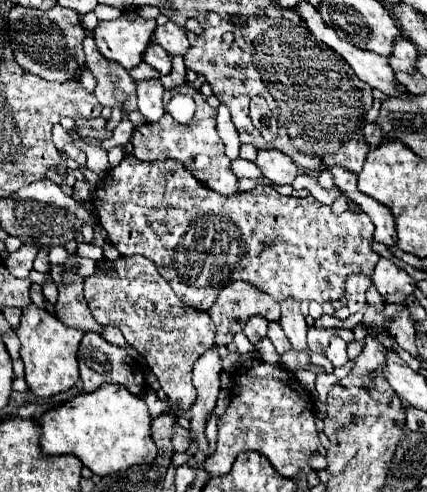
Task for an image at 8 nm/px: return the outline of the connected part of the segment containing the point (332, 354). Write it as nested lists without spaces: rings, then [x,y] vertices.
[[[333,337],[329,343],[329,349],[325,353],[325,357],[331,361],[333,367],[341,367],[349,361],[347,357],[347,343],[341,337]]]

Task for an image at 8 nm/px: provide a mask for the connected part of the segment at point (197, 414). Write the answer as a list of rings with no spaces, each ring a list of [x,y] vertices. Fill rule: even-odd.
[[[217,349],[205,351],[195,367],[193,367],[193,385],[197,389],[197,399],[191,407],[191,435],[195,435],[195,445],[197,449],[207,447],[205,439],[205,415],[215,409],[217,395],[219,395],[219,377],[221,377],[223,365]]]

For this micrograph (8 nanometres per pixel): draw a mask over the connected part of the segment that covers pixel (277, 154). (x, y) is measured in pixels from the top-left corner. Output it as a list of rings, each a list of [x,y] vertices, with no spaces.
[[[277,149],[259,151],[255,165],[261,169],[263,177],[269,179],[273,185],[291,185],[299,173],[291,157]]]

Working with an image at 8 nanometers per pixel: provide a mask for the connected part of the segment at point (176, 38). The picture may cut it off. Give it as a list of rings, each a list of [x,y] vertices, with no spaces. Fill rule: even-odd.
[[[167,21],[165,25],[157,25],[153,39],[157,45],[161,45],[169,55],[185,55],[189,49],[189,41],[185,35],[185,29],[175,25],[173,21]]]

